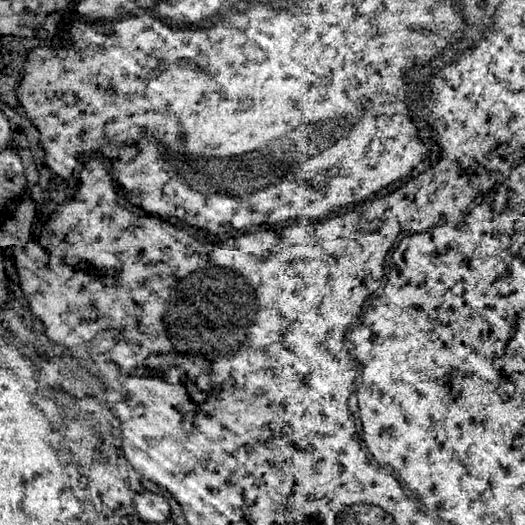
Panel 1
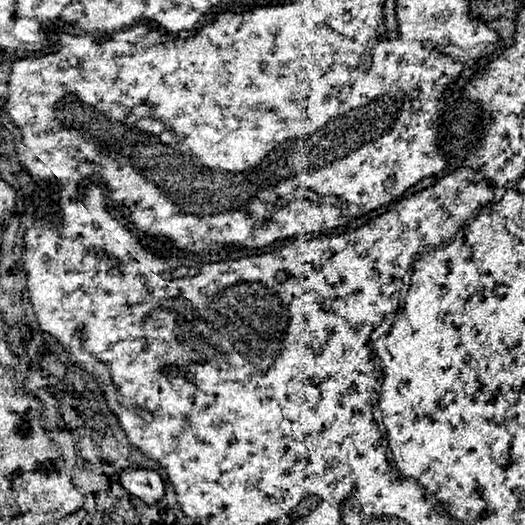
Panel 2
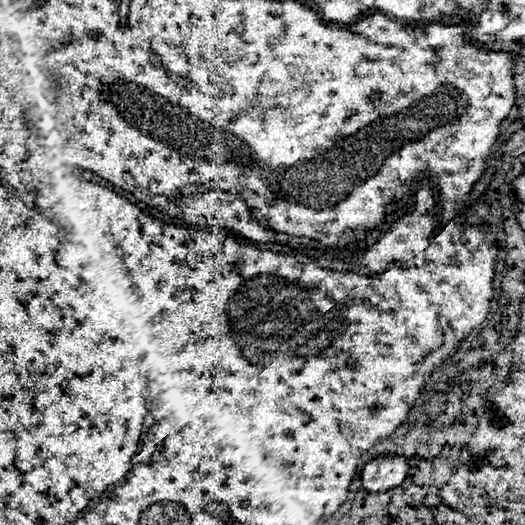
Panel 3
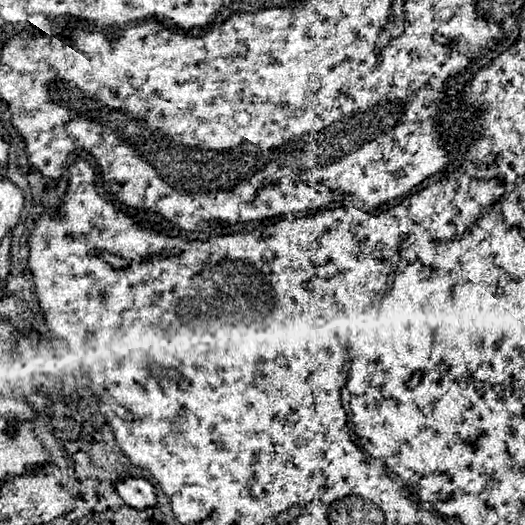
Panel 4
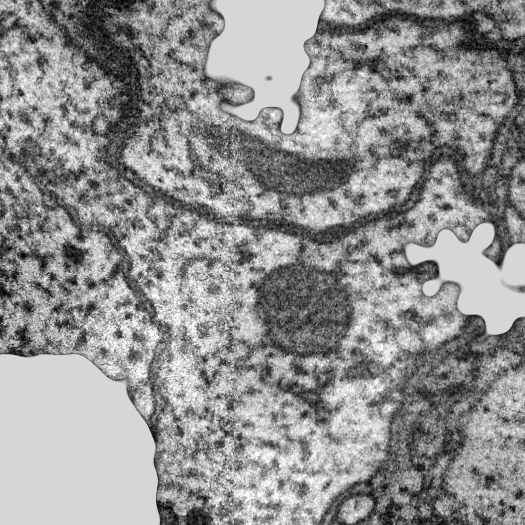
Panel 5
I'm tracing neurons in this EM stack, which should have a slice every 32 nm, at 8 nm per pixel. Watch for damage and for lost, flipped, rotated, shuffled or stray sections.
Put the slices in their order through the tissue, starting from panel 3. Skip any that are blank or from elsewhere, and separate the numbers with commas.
3, 2, 4, 1, 5

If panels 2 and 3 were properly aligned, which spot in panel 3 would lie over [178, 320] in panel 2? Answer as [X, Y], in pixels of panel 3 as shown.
[345, 313]

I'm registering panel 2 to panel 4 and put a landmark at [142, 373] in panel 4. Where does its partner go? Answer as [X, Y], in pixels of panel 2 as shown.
[154, 371]

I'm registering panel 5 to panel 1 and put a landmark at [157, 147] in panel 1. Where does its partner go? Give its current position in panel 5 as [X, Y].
[380, 148]

